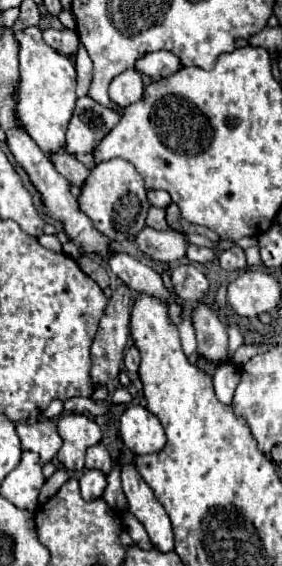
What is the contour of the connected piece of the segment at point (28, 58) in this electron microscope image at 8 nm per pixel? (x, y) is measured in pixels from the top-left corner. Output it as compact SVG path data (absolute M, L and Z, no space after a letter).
M38 27L16 31L20 43L20 91L18 91L18 117L30 137L46 153L64 149L64 135L76 103L76 69L68 57L50 49Z

